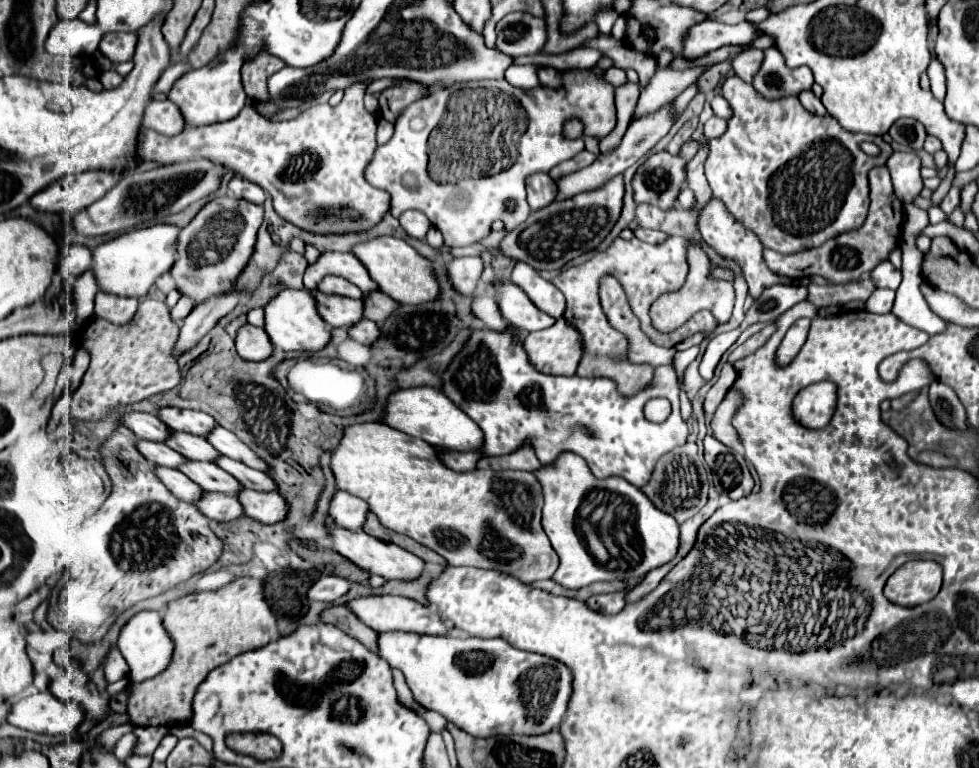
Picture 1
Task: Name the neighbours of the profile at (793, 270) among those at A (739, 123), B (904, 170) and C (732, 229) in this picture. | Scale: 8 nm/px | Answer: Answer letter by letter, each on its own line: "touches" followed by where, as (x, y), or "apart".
A: touches (844, 231)
B: touches (892, 184)
C: touches (783, 275)

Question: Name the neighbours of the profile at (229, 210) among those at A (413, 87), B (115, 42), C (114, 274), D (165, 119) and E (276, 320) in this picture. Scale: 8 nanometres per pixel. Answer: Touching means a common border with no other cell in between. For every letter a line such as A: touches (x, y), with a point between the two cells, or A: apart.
A: apart
B: apart
C: touches (175, 249)
D: apart
E: apart

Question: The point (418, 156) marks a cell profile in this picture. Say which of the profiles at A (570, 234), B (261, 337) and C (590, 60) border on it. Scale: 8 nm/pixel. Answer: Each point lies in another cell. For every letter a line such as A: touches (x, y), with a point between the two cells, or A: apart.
A: touches (520, 223)
B: apart
C: touches (580, 69)

